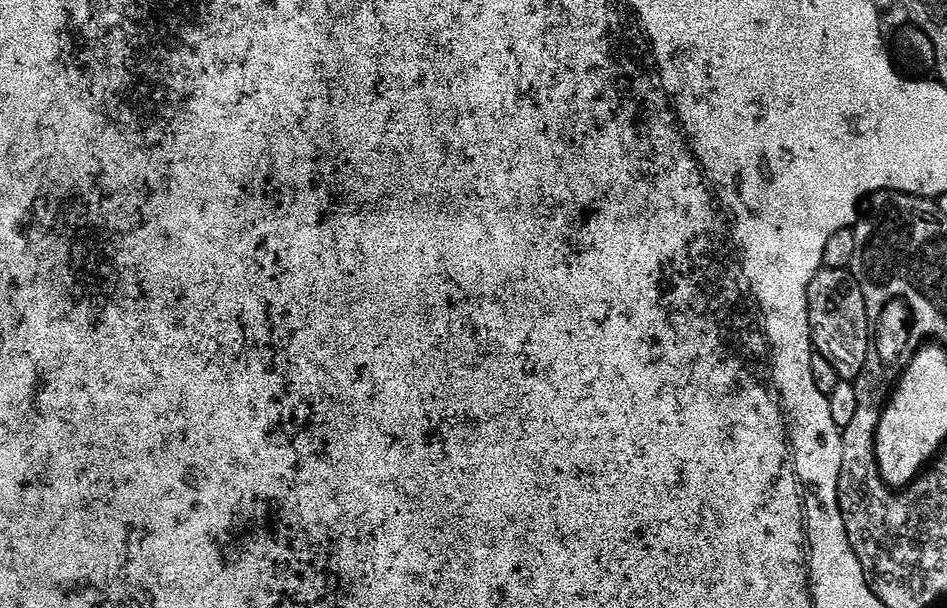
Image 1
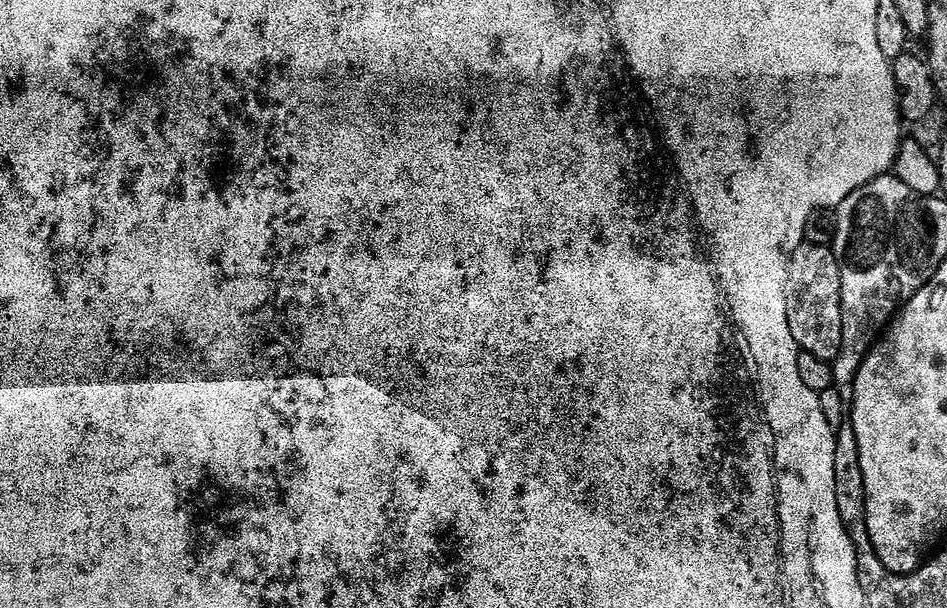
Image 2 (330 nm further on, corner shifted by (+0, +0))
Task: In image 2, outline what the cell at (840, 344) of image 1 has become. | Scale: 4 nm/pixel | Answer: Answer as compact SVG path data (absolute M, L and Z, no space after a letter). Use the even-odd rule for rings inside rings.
M805 242L790 257L788 278L788 317L796 345L803 351L817 355L822 360L835 362L842 350L842 270L840 269L840 259L836 257L832 248Z

